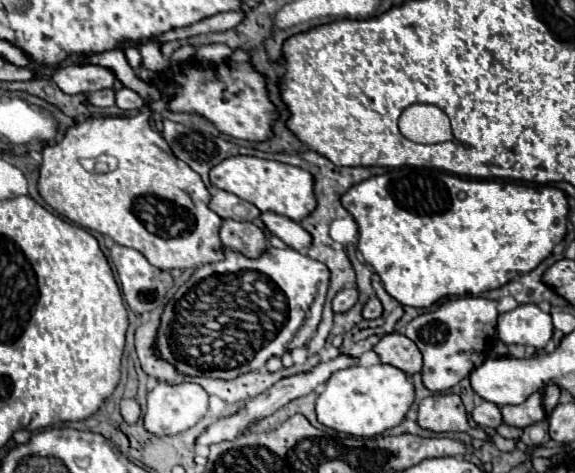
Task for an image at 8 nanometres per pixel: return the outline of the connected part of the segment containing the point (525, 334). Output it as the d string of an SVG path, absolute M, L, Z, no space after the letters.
M519 304L497 320L497 338L503 344L523 344L537 350L545 348L553 334L551 316L537 304Z

